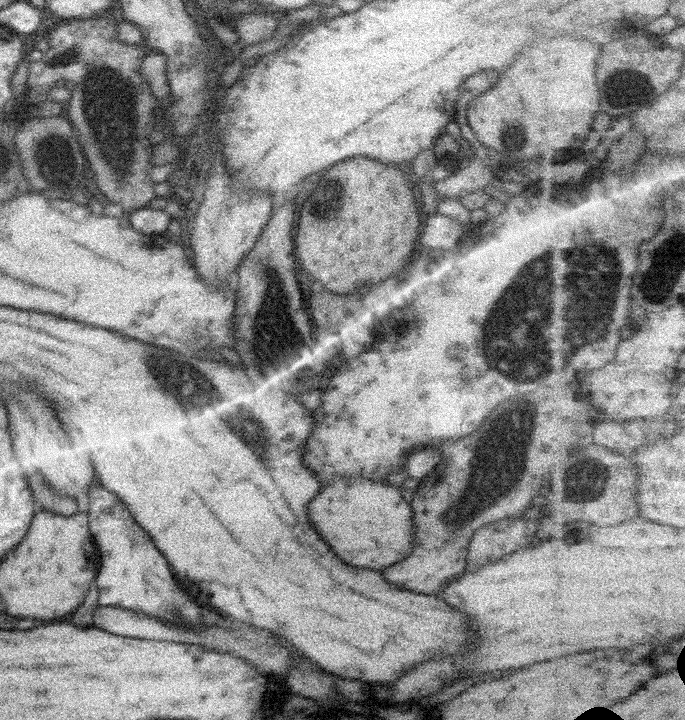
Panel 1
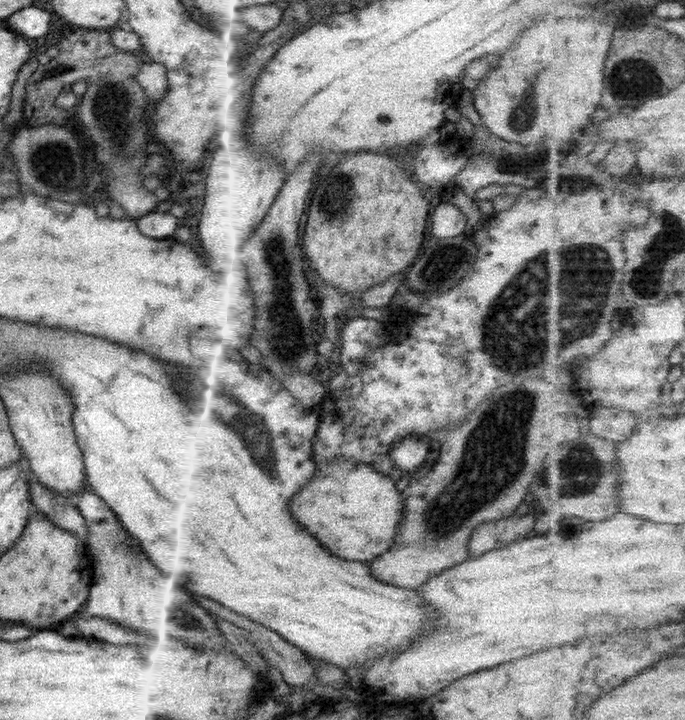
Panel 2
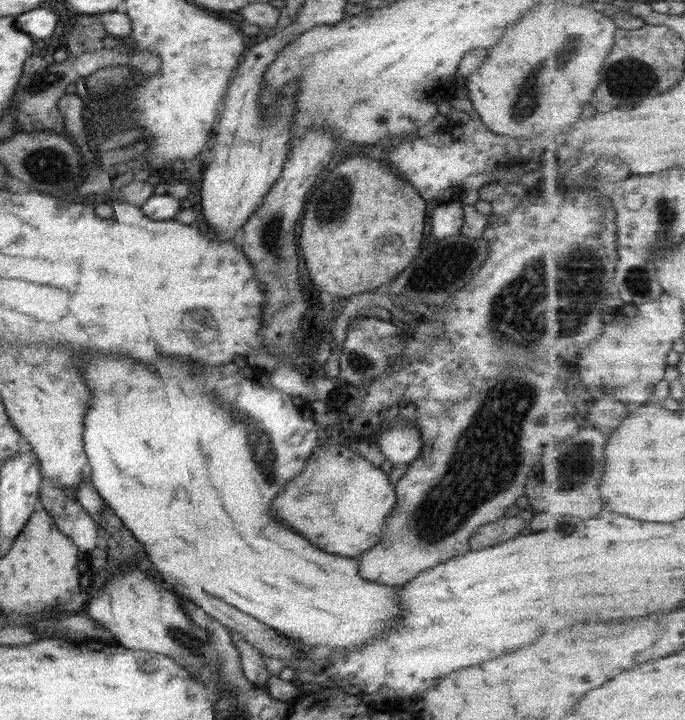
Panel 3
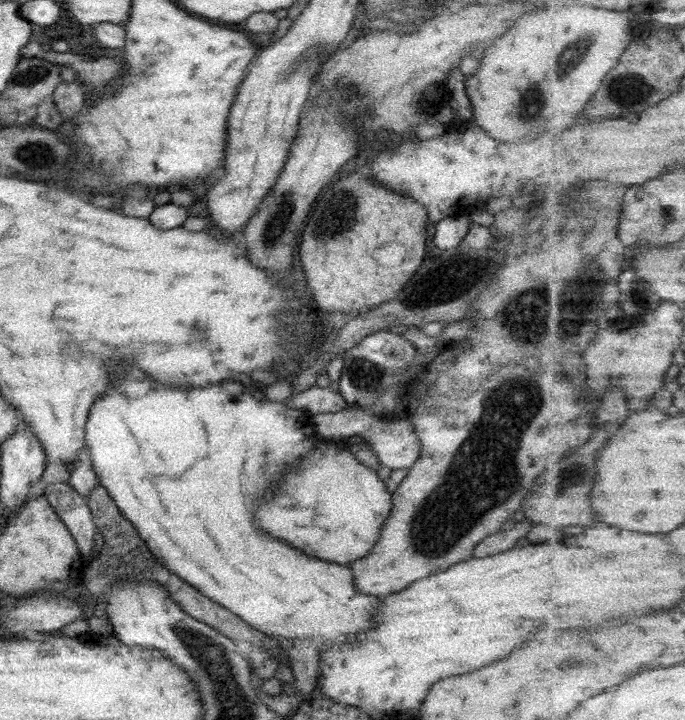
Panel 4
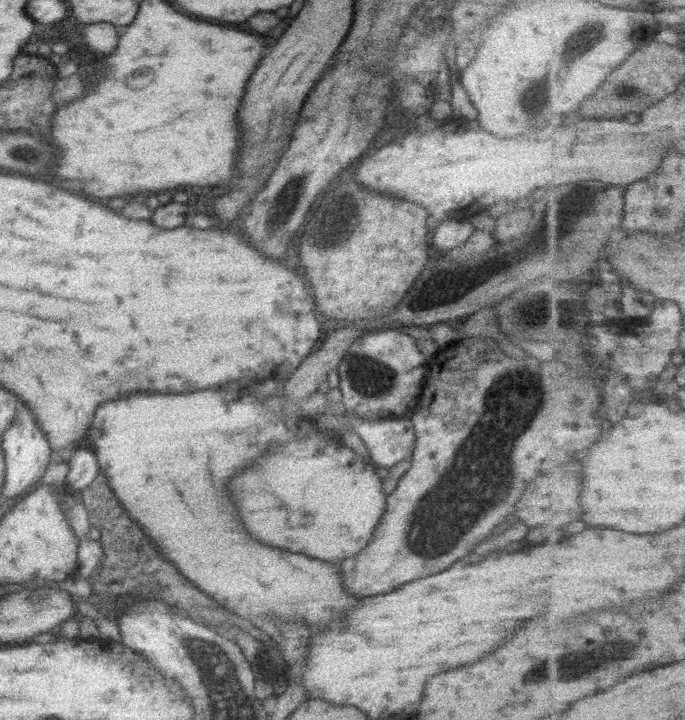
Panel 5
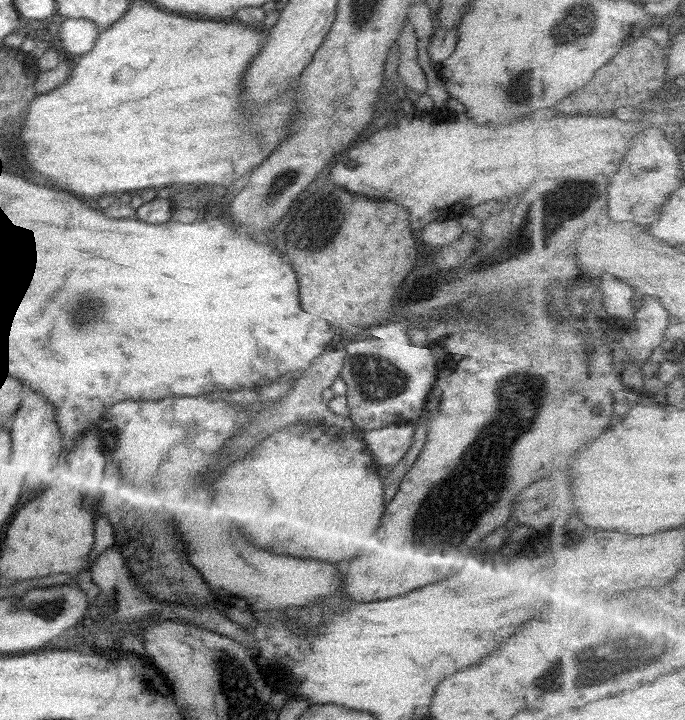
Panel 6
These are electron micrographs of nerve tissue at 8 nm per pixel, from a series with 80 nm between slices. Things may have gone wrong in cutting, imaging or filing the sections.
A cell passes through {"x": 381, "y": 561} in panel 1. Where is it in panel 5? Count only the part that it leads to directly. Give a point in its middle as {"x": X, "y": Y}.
{"x": 315, "y": 497}

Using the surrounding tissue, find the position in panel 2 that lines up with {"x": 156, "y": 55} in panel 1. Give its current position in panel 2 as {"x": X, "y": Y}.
{"x": 160, "y": 61}

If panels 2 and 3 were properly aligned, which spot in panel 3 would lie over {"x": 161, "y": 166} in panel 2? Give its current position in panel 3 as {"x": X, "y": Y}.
{"x": 160, "y": 148}

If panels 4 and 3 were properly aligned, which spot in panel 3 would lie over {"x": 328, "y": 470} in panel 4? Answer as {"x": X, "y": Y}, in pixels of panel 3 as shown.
{"x": 326, "y": 460}

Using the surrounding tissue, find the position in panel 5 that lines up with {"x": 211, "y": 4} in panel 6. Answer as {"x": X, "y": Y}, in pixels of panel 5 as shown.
{"x": 227, "y": 8}

